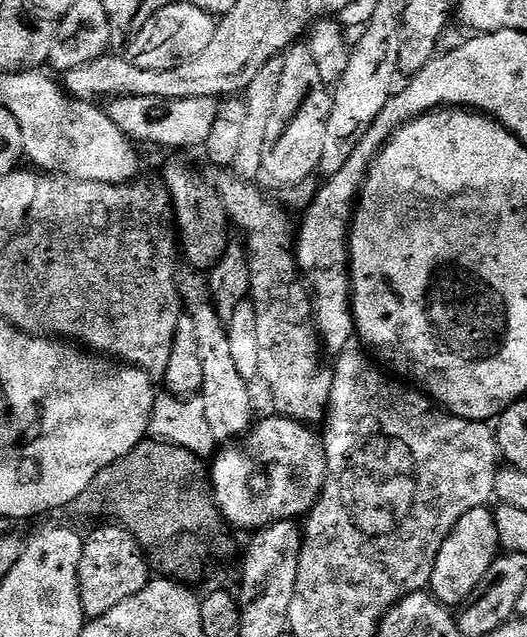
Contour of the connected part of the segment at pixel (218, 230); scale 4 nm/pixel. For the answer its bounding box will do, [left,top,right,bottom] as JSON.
[164,164,231,270]

